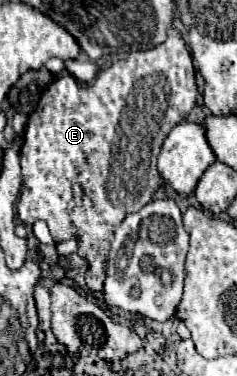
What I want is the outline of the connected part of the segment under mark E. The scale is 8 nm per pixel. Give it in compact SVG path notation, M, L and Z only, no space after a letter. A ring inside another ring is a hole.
M170 28L166 42L144 52L132 52L128 60L120 60L102 70L92 84L80 84L74 76L64 72L44 90L40 104L30 114L22 144L24 184L18 202L18 216L24 224L44 220L56 242L74 236L78 238L78 254L90 264L86 274L90 290L102 290L106 256L110 242L114 240L114 228L130 212L146 206L162 186L162 178L156 168L158 152L168 132L178 122L186 120L196 100L198 86L192 56L180 32Z

